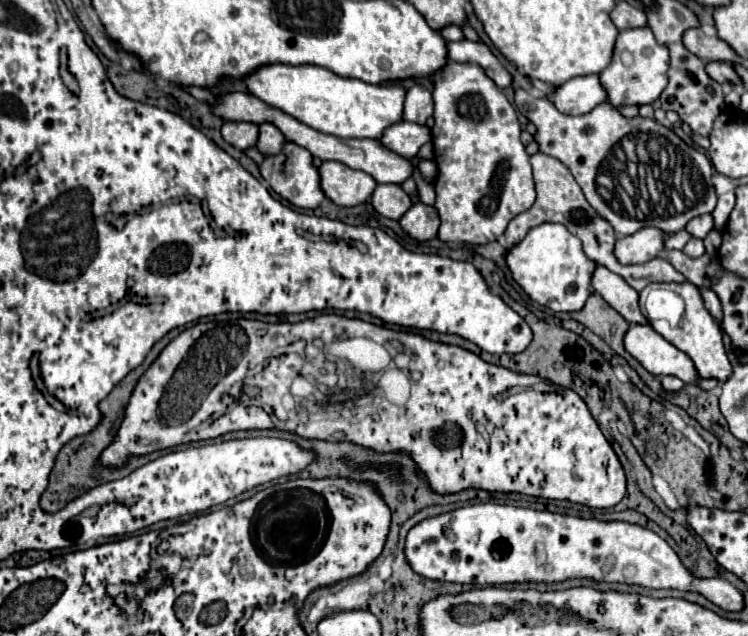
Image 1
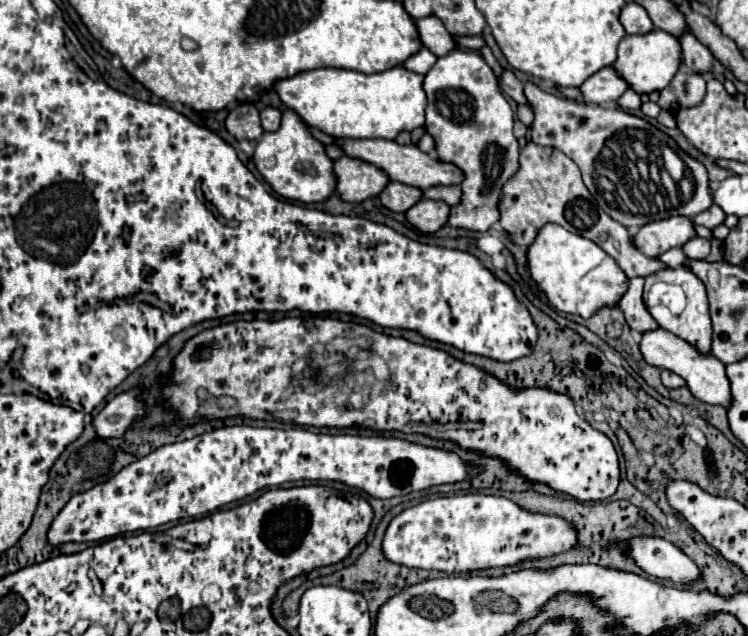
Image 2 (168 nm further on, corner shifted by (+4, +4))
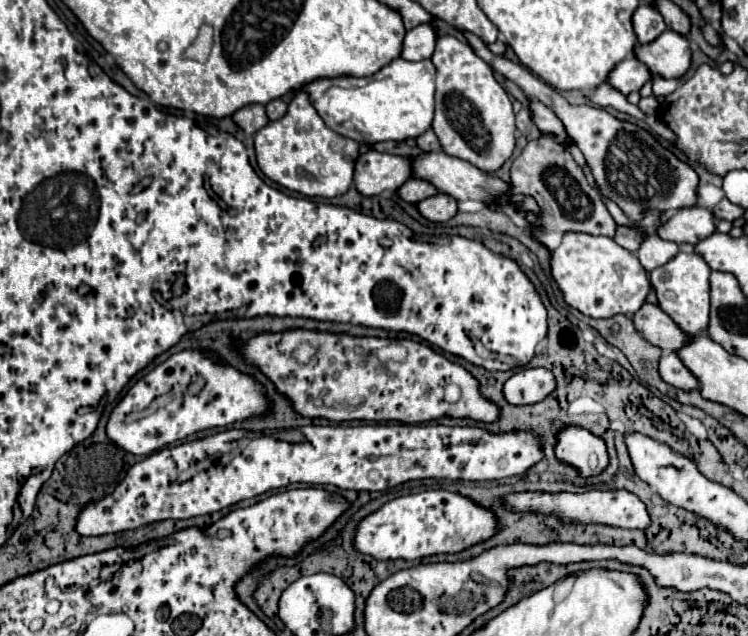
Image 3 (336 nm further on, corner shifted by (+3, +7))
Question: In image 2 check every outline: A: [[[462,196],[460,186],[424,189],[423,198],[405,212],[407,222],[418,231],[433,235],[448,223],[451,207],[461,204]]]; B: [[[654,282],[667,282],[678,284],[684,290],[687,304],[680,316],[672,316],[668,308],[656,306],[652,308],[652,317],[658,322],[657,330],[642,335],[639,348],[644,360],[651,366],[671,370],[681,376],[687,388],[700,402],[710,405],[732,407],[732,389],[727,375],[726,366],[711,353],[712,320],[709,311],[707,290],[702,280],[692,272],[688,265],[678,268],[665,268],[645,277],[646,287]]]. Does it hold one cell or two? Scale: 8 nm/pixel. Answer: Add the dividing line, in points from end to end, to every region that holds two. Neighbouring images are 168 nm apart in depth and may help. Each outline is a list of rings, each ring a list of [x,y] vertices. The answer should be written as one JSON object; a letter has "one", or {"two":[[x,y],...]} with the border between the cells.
{"A":{"two":[[423,198],[442,199],[450,207]]},"B":{"two":[[659,327],[675,333],[700,351],[710,353]]}}

